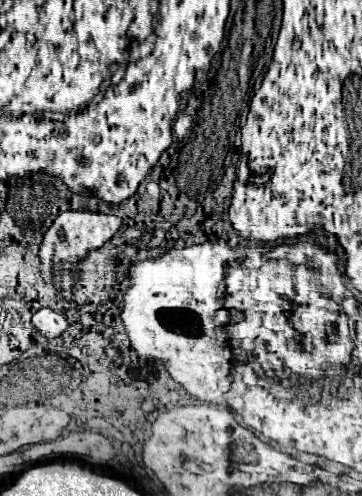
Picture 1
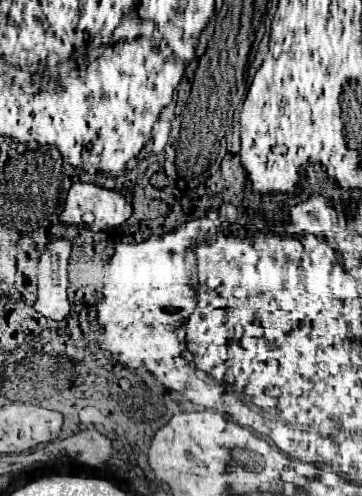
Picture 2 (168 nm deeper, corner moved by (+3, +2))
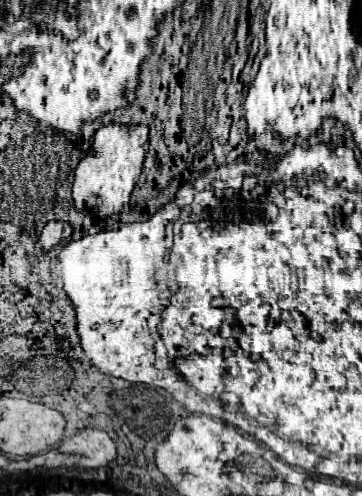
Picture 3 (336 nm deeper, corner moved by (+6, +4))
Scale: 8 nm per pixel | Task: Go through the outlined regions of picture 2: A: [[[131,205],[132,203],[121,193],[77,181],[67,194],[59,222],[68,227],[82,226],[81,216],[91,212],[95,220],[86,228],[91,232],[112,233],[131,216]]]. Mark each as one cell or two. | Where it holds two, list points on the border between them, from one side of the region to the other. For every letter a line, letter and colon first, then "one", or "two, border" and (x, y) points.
A: one

